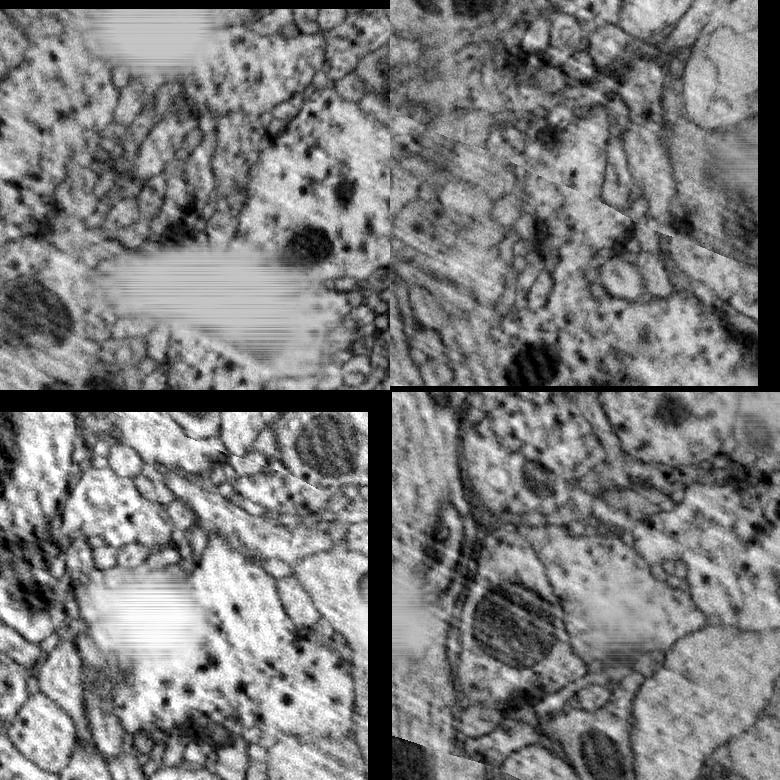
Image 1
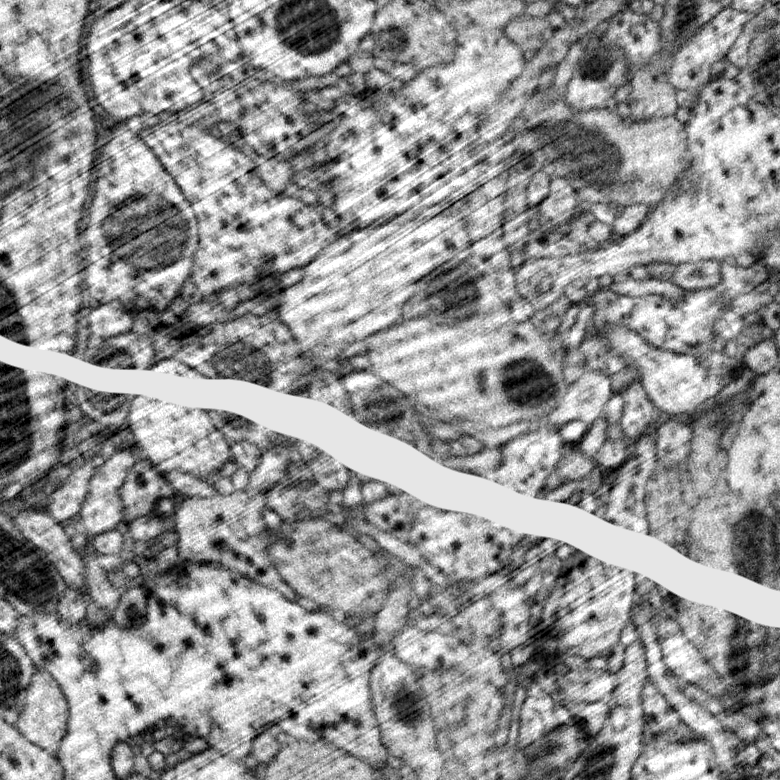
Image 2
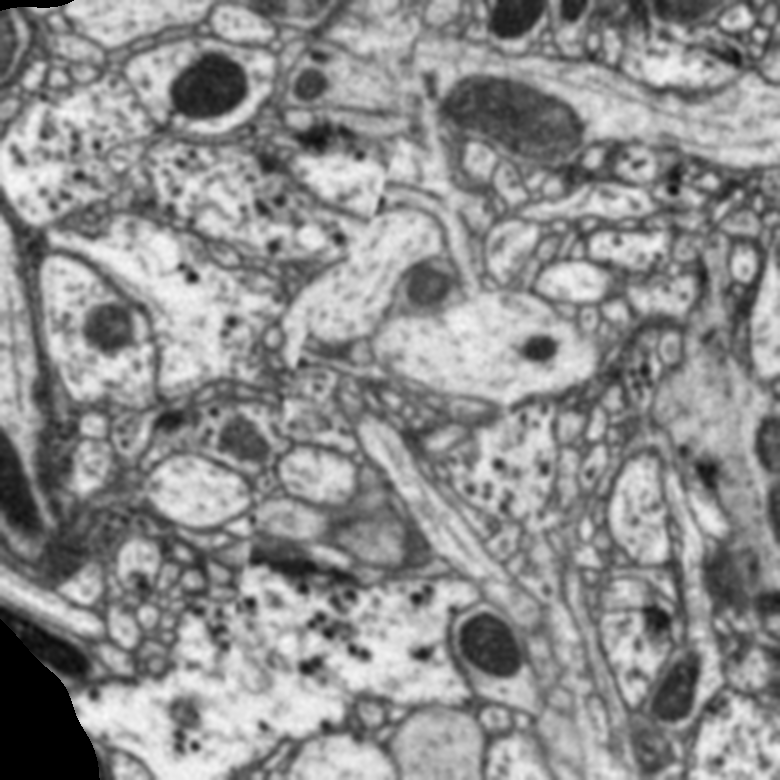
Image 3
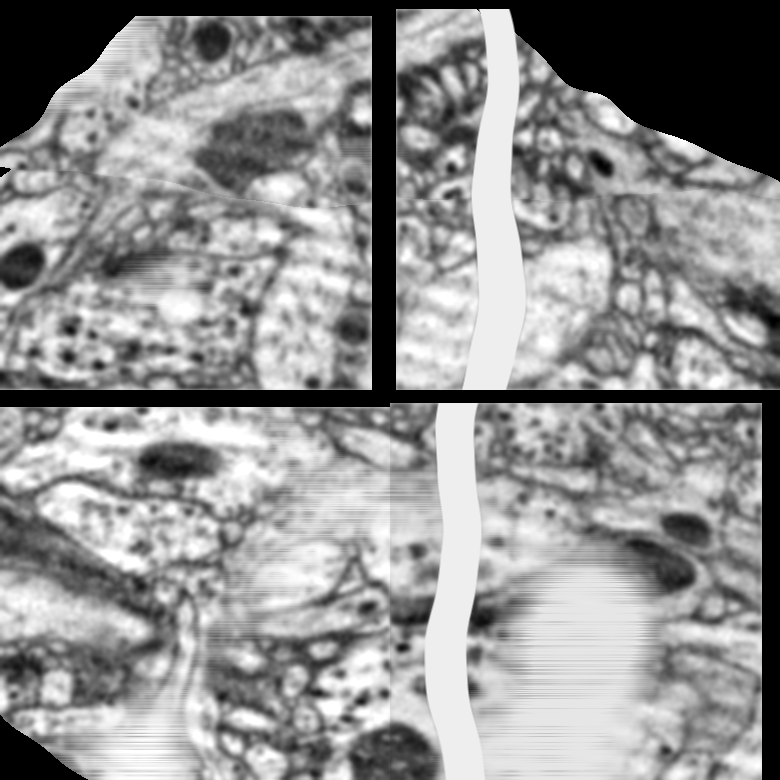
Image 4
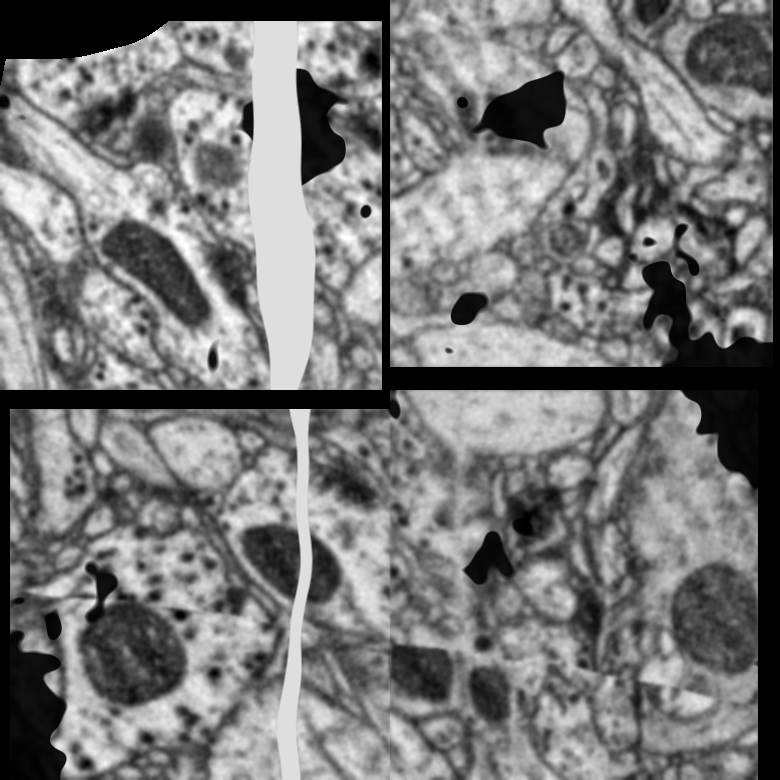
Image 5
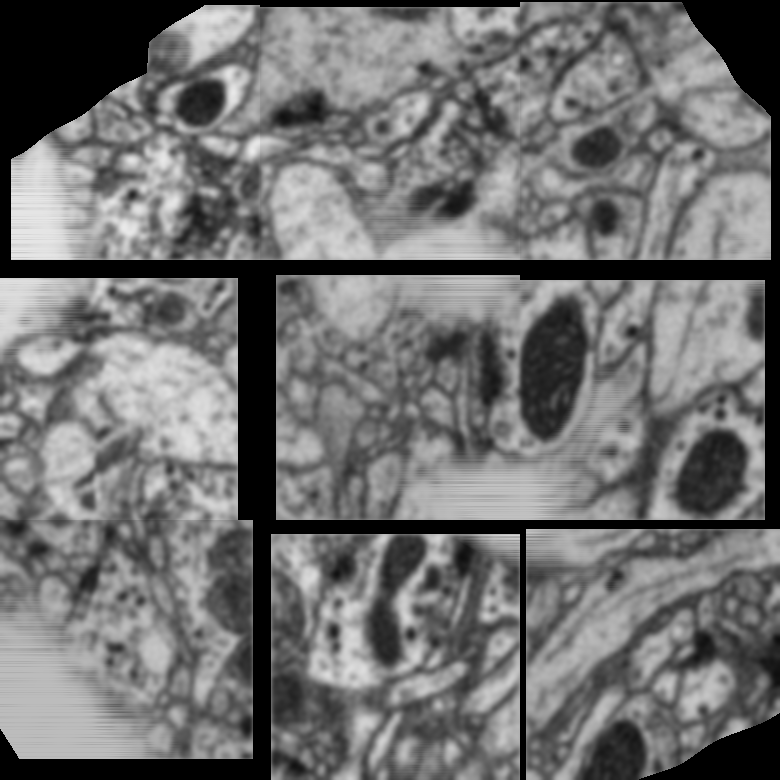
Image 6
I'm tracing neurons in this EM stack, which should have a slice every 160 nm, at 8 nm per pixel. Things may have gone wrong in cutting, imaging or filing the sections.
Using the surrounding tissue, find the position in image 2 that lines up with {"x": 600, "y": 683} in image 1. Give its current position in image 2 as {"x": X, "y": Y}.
{"x": 228, "y": 291}

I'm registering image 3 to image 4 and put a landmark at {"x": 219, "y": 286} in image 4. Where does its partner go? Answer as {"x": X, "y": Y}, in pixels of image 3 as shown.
{"x": 327, "y": 219}

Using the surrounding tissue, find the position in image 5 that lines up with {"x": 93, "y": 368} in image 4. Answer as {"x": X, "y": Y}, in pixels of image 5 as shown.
{"x": 197, "y": 169}

